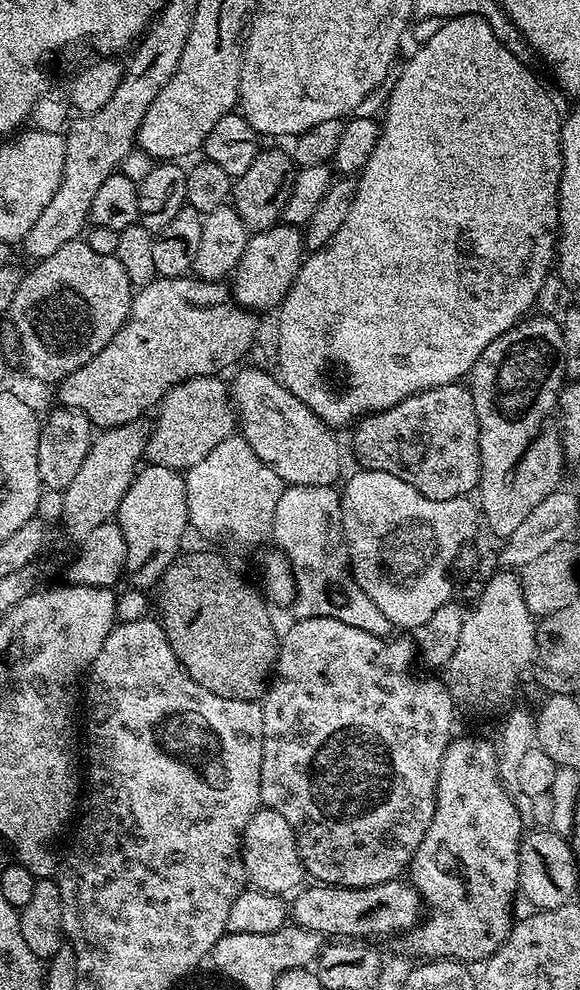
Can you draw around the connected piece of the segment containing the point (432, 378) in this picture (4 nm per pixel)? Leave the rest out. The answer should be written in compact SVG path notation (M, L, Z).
M478 16L454 17L452 19L445 19L438 28L440 29L405 62L404 69L400 72L400 77L391 85L387 107L382 112L380 137L370 154L370 158L366 162L366 166L358 174L354 202L350 206L350 214L346 214L346 222L342 222L342 226L338 229L338 234L334 234L334 238L325 248L315 249L305 259L304 265L298 270L294 286L288 291L287 298L284 299L284 303L278 309L278 315L280 315L280 321L276 324L276 364L280 367L278 379L280 383L287 386L290 394L294 394L294 398L301 400L321 422L336 430L340 430L343 424L349 423L348 425L351 425L353 422L371 413L384 412L390 406L394 406L411 396L416 396L419 392L424 392L428 388L437 388L438 386L446 386L447 384L455 384L463 381L471 373L472 367L478 362L482 350L486 350L486 346L490 346L490 342L494 342L494 338L498 338L503 332L513 328L519 320L523 320L529 315L530 309L535 305L536 299L538 298L538 292L542 284L554 268L556 242L560 231L560 179L562 178L562 170L564 169L564 159L562 158L562 150L560 149L562 112L556 109L556 104L552 101L551 94L540 85L539 78L531 72L532 68L519 61L494 36L494 31L491 30L490 24L484 21L483 18Z

